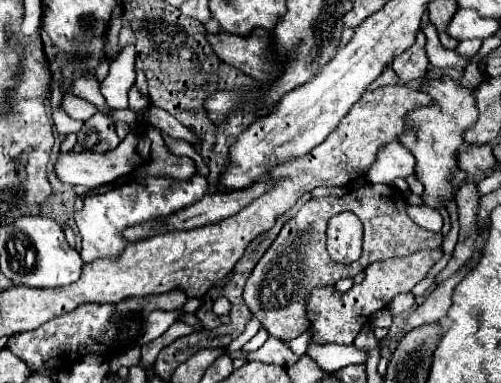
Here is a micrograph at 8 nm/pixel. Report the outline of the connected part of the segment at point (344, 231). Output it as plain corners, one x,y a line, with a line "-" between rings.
331,223
327,231
327,245
333,261
353,263
361,255
361,223

